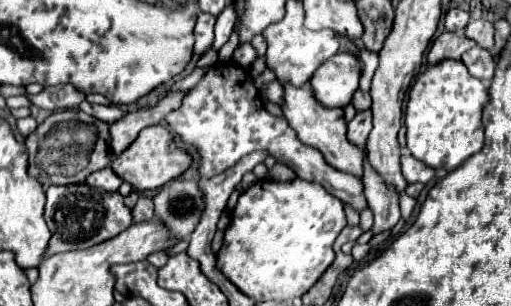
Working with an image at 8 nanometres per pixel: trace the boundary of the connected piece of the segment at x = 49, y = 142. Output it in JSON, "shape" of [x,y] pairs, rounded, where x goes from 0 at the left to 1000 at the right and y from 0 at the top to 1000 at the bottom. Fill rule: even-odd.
{"shape":[[[125,363],[117,376],[102,376],[70,428],[55,441],[51,487],[59,565],[82,605],[164,598],[176,565],[211,539],[211,408],[188,395],[184,382],[160,376],[157,363]],[[184,408],[200,408],[196,461]]]}

